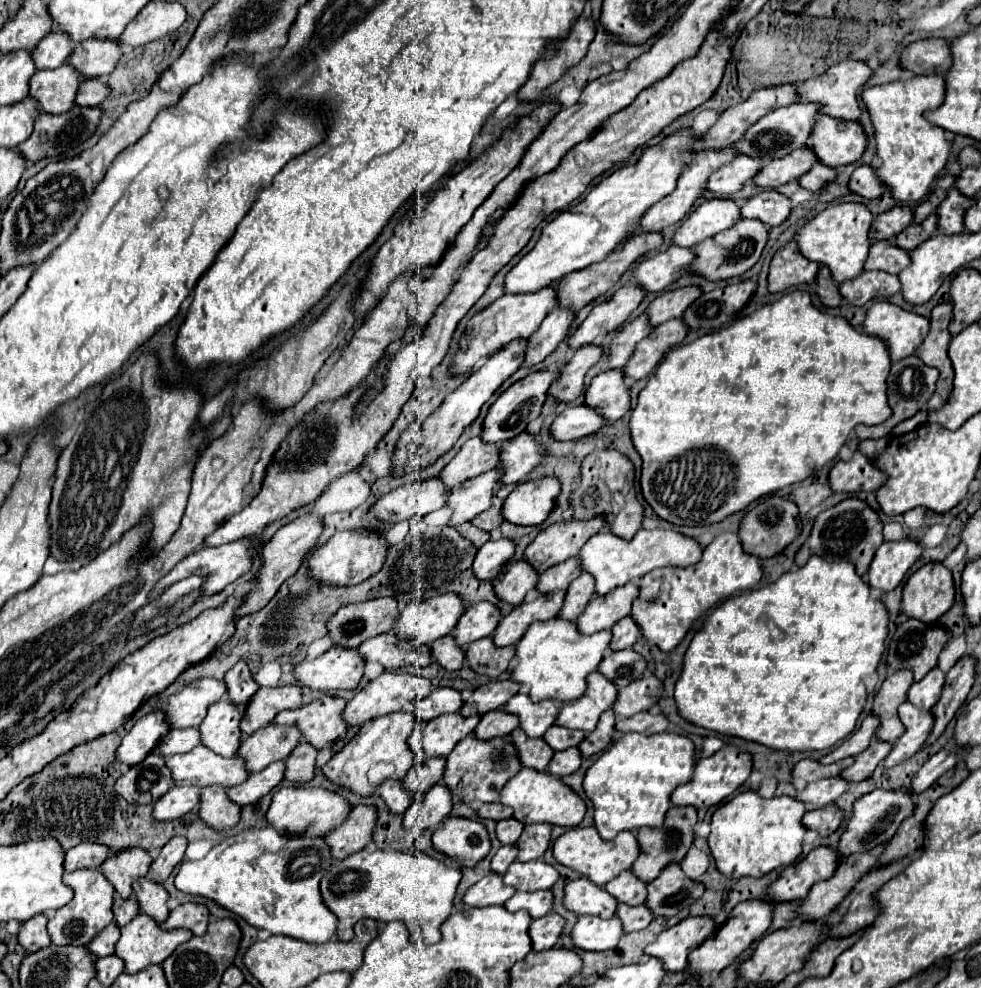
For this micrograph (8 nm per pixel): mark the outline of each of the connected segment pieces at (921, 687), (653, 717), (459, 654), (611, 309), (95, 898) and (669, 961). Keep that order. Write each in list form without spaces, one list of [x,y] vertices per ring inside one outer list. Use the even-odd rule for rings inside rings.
[[[940,668],[930,670],[920,682],[914,682],[908,690],[906,700],[920,710],[930,710],[940,696],[940,688],[944,686],[944,672]]]
[[[640,712],[632,718],[616,722],[616,730],[620,730],[620,732],[638,732],[638,734],[646,734],[646,736],[660,734],[666,730],[666,726],[668,726],[666,716],[662,716],[658,712]]]
[[[444,636],[430,644],[430,654],[436,664],[440,664],[446,670],[460,670],[464,660],[464,650],[454,648],[454,642],[450,636]]]
[[[622,286],[614,296],[592,308],[588,318],[578,326],[578,330],[572,336],[568,336],[568,348],[578,350],[582,346],[594,344],[594,340],[600,336],[600,330],[618,330],[628,320],[632,310],[642,302],[644,296],[646,292],[636,292],[636,288]]]
[[[86,868],[76,872],[64,872],[62,882],[74,890],[74,898],[48,920],[48,934],[56,946],[84,946],[98,932],[102,932],[112,922],[112,900],[114,888],[104,880],[104,874],[98,868]]]
[[[692,916],[664,930],[654,944],[648,944],[644,948],[644,954],[662,960],[666,972],[684,972],[692,948],[698,948],[712,932],[712,920],[704,920],[704,916]]]

